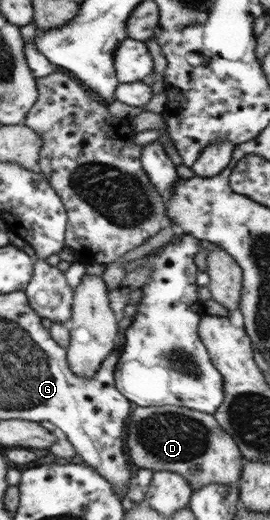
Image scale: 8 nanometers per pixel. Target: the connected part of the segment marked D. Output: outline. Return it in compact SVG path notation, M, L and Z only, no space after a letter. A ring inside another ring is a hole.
M172 405L156 407L134 406L127 421L126 430L126 455L128 455L130 462L136 468L149 469L153 472L171 471L179 473L194 490L203 488L204 485L211 483L236 485L239 481L245 459L238 450L234 439L222 429L222 426L218 425L214 415Z

